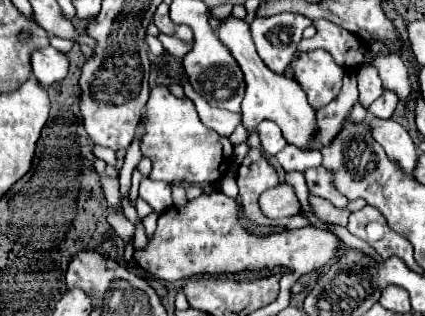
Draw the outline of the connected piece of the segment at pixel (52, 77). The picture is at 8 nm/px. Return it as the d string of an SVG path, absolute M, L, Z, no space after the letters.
M43 47L31 55L31 71L43 87L61 81L69 71L69 59L53 47Z

